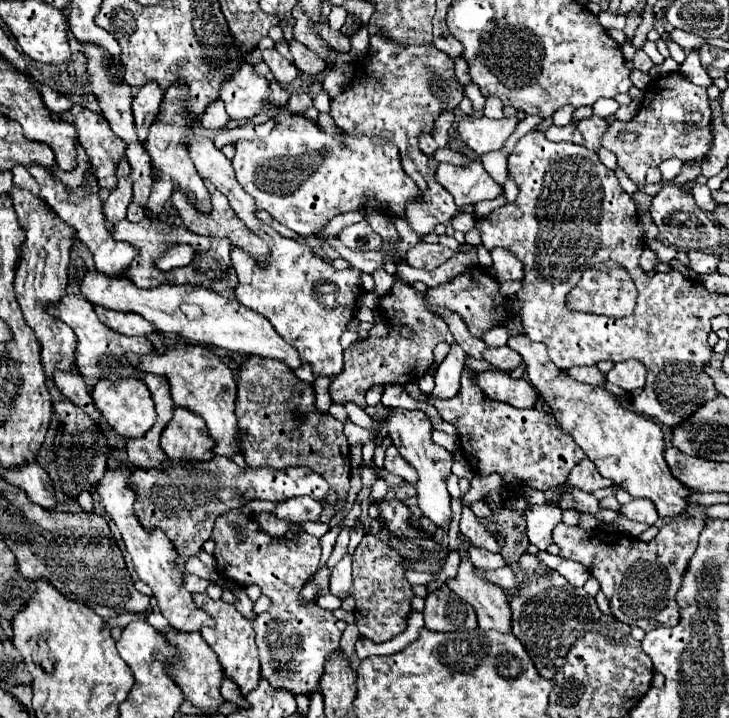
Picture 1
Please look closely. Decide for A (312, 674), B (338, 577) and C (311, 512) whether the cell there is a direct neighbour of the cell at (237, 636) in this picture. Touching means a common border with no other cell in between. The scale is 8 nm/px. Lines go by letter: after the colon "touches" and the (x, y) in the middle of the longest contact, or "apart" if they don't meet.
A: touches (257, 648)
B: apart
C: apart

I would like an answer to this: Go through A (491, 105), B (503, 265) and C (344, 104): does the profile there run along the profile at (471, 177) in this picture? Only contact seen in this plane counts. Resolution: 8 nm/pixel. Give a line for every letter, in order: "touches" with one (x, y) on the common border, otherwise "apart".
A: apart
B: apart
C: touches (444, 187)

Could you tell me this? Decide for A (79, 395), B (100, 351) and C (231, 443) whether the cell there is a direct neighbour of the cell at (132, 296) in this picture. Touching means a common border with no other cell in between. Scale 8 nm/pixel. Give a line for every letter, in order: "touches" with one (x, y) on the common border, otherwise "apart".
A: apart
B: touches (87, 300)
C: touches (200, 343)

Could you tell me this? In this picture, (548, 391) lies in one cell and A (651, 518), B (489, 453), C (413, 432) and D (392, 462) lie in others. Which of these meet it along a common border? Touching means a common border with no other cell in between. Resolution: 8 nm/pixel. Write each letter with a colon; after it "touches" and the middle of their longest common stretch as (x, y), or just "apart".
A: touches (653, 505)
B: touches (566, 433)
C: apart
D: apart

